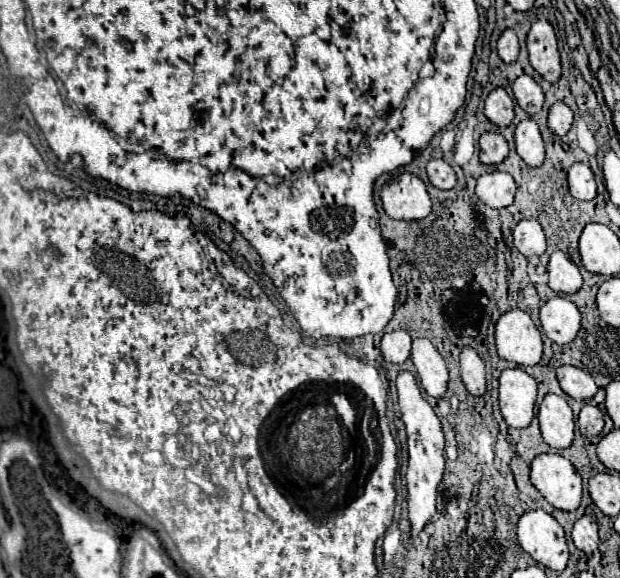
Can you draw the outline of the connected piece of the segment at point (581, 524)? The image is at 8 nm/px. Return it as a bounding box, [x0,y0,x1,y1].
[573,514,600,557]

